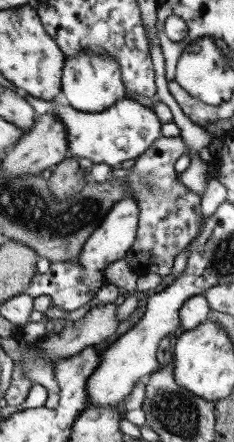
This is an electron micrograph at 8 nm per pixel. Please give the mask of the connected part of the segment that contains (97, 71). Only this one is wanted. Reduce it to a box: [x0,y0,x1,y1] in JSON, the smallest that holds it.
[62,51,126,113]

